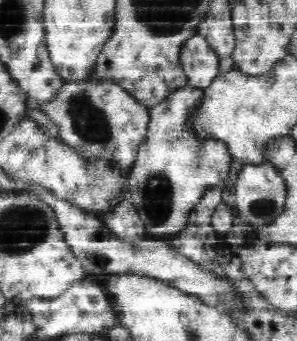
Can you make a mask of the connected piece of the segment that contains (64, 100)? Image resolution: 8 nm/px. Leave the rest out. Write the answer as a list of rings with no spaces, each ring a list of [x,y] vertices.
[[[93,74],[86,79],[65,80],[54,97],[47,99],[40,109],[56,126],[63,142],[75,147],[85,158],[113,161],[125,174],[136,159],[150,122],[149,108],[123,85],[111,77],[98,78]]]

